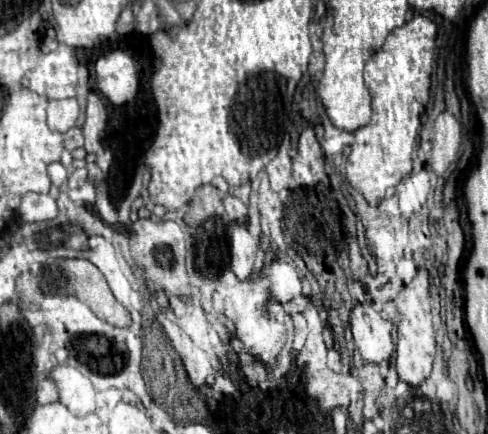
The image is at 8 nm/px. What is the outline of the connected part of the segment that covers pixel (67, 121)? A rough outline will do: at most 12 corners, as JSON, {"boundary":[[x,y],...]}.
{"boundary":[[76,99],[48,103],[48,127],[64,133],[78,119]]}

